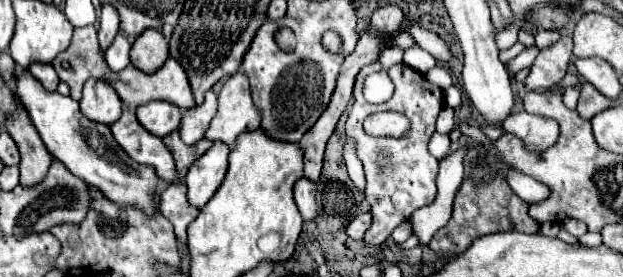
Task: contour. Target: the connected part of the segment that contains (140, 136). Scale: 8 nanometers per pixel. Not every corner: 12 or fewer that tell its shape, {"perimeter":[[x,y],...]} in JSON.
{"perimeter":[[125,107],[111,125],[117,143],[137,163],[181,183],[175,161],[159,137],[145,133]]}

